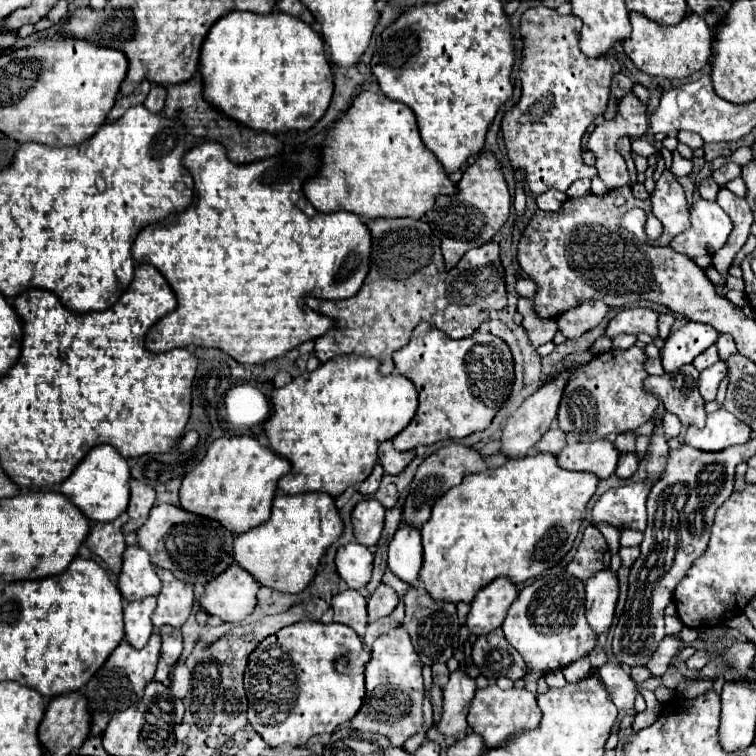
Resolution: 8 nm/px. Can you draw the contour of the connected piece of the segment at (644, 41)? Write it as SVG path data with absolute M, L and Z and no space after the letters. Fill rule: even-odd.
M630 12L630 22L632 34L628 40L624 40L624 52L640 72L670 80L682 80L700 72L708 64L712 54L712 30L698 14L688 14L676 26L658 26L644 14Z

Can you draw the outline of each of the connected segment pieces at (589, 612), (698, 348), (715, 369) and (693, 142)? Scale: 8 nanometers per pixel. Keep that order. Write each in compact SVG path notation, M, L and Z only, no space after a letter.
M596 572L586 582L586 618L594 634L602 634L610 628L614 618L614 606L618 600L618 578L614 572Z
M688 322L672 336L666 338L664 348L660 350L662 366L666 372L674 372L680 366L692 362L700 352L710 348L718 338L718 332L700 322Z
M718 360L714 366L706 368L700 372L700 380L698 380L698 390L702 394L702 398L706 402L712 402L716 398L718 386L722 382L722 378L726 378L726 364L722 360Z
M680 132L680 134L678 134L678 140L680 140L682 144L686 144L686 146L690 146L692 150L704 146L704 140L700 138L700 134L694 134L694 132Z

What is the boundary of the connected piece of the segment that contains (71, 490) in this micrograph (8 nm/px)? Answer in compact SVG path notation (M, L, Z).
M102 444L92 448L92 452L84 456L84 462L80 462L70 478L62 484L62 494L66 494L74 502L74 506L78 506L80 512L86 514L86 518L96 522L112 522L122 512L126 512L126 506L130 502L128 460L122 458L114 446Z

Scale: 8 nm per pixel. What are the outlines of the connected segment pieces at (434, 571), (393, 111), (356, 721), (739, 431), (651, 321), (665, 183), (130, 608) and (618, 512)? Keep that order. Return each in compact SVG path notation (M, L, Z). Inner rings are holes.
M536 452L520 460L508 460L506 464L486 472L468 474L460 486L448 490L432 506L432 516L420 530L424 546L420 580L436 600L472 602L476 590L498 576L510 578L514 584L522 584L528 578L542 574L572 548L586 514L586 504L596 492L596 484L596 474L564 470L558 466L556 456L548 452Z
M360 92L360 96L346 110L344 118L330 128L322 144L322 170L320 178L316 176L304 186L304 194L310 204L320 212L354 212L364 220L374 218L414 218L420 220L432 206L438 196L456 194L456 184L450 182L448 174L442 170L442 164L436 156L422 144L418 134L414 112L396 100L390 100L382 94Z
M402 626L392 628L390 632L374 640L370 662L366 664L366 696L360 712L352 718L352 730L364 730L374 734L384 734L394 746L402 746L408 738L420 732L424 724L422 714L422 662L414 652L414 646L408 638L408 632Z
M718 408L716 412L706 416L706 426L690 426L686 430L684 442L692 448L704 450L704 452L718 452L732 444L744 444L750 440L750 426L740 422L734 414L730 414L724 408Z
M650 308L622 310L610 320L606 334L612 338L618 334L642 334L642 332L646 332L652 338L658 338L658 318L660 318L660 314L656 310L650 310Z
M666 168L656 180L656 188L650 194L650 202L652 202L652 214L664 226L662 236L650 242L652 246L670 246L672 238L688 230L688 222L690 222L690 208L684 190L678 184L676 176L670 172L670 168Z
M156 596L150 598L142 598L142 600L134 600L128 602L124 608L124 632L126 632L126 640L136 646L136 648L144 648L154 626L152 626L152 612L156 608Z
M656 474L654 478L642 482L606 490L592 508L592 526L610 524L620 530L627 527L644 532L648 490L652 490L652 486L660 480L660 476L662 474Z

